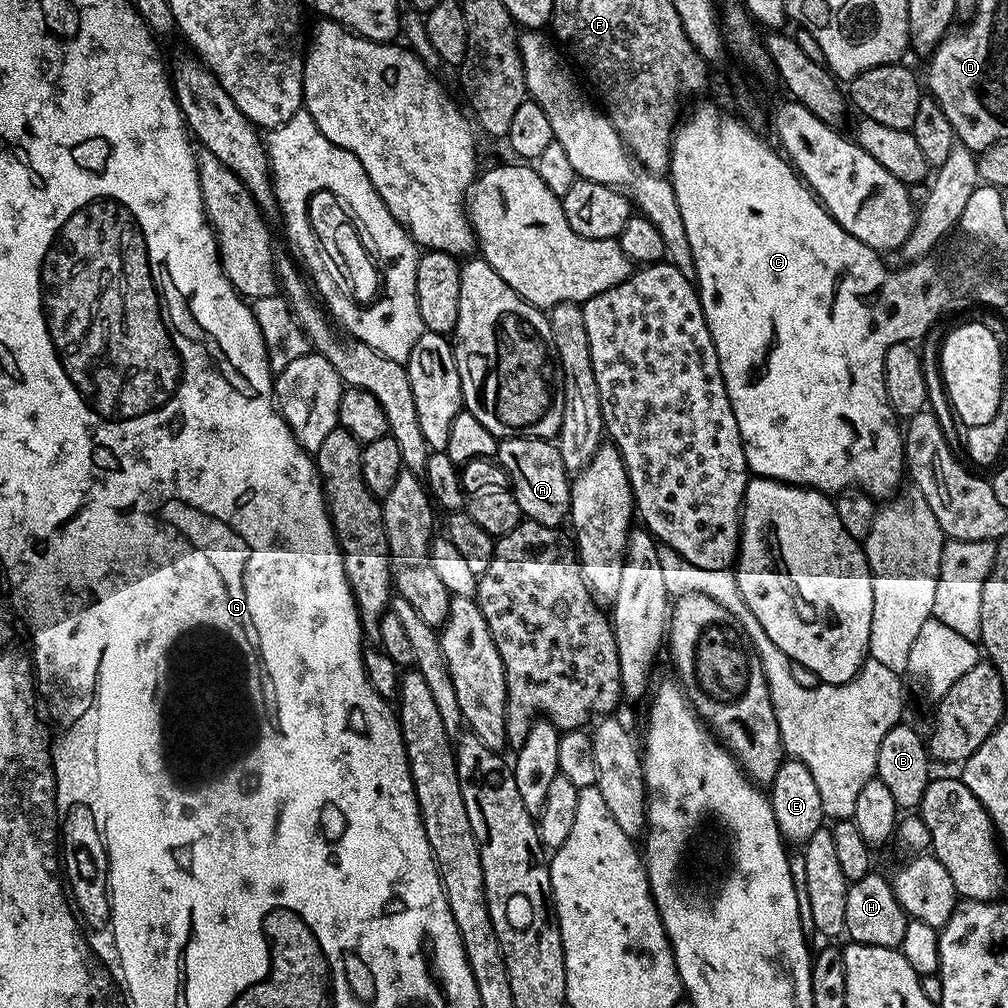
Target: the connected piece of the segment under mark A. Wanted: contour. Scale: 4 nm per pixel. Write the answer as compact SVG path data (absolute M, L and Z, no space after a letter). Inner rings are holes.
M509 436L497 443L494 460L504 467L510 490L527 519L555 529L561 527L563 520L565 523L569 519L572 506L570 473L552 440L539 440L533 436Z

